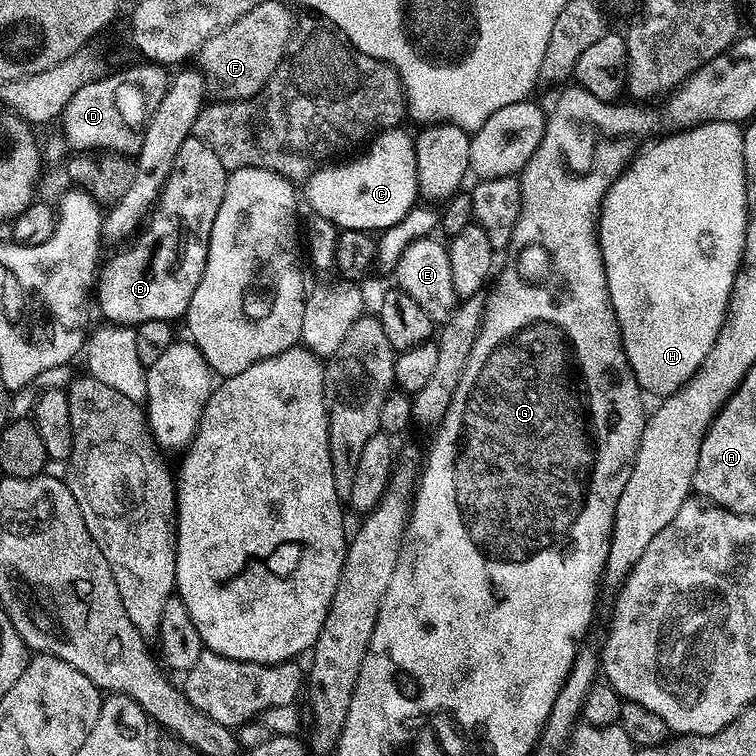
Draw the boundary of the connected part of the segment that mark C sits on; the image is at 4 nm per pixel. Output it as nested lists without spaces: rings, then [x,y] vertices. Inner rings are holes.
[[[403,127],[387,128],[379,133],[363,149],[361,156],[348,160],[345,164],[328,162],[311,173],[303,181],[302,196],[308,199],[308,204],[315,215],[326,218],[337,229],[358,230],[369,234],[394,226],[404,215],[418,204],[416,190],[416,142],[413,133],[403,132]]]

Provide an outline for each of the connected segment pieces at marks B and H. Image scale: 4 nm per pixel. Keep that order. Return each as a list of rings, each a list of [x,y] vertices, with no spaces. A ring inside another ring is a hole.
[[[193,135],[182,142],[170,178],[142,231],[125,252],[99,269],[94,300],[100,303],[105,321],[135,326],[151,320],[176,322],[187,313],[190,298],[194,298],[194,290],[198,290],[206,270],[210,230],[214,230],[214,218],[218,218],[218,206],[222,206],[222,194],[226,194],[228,173],[229,169],[218,162],[218,154],[206,142]]]
[[[710,120],[706,124],[697,124],[695,128],[676,130],[671,134],[673,136],[668,136],[657,144],[649,143],[643,151],[632,157],[632,163],[624,169],[624,173],[616,179],[614,186],[610,186],[610,190],[604,196],[604,205],[600,207],[598,229],[606,282],[610,290],[610,302],[614,306],[614,314],[620,327],[620,337],[632,366],[632,373],[640,383],[641,389],[645,393],[653,392],[656,398],[671,396],[672,393],[677,392],[700,369],[706,354],[710,354],[720,328],[724,325],[724,316],[728,313],[728,299],[736,281],[736,271],[740,268],[740,259],[744,257],[744,239],[748,225],[748,187],[742,158],[744,134],[741,125]]]

